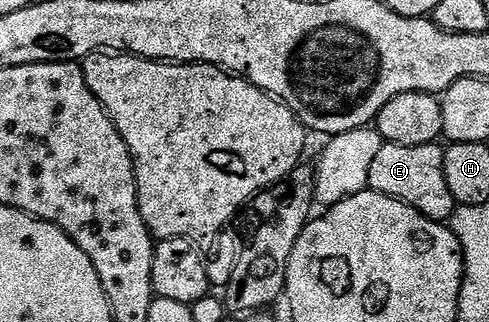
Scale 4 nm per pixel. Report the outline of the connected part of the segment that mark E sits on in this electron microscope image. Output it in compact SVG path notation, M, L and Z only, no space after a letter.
M385 142L370 165L368 188L386 194L437 222L451 221L458 207L454 194L450 194L450 186L446 186L444 148L439 143L398 146Z

